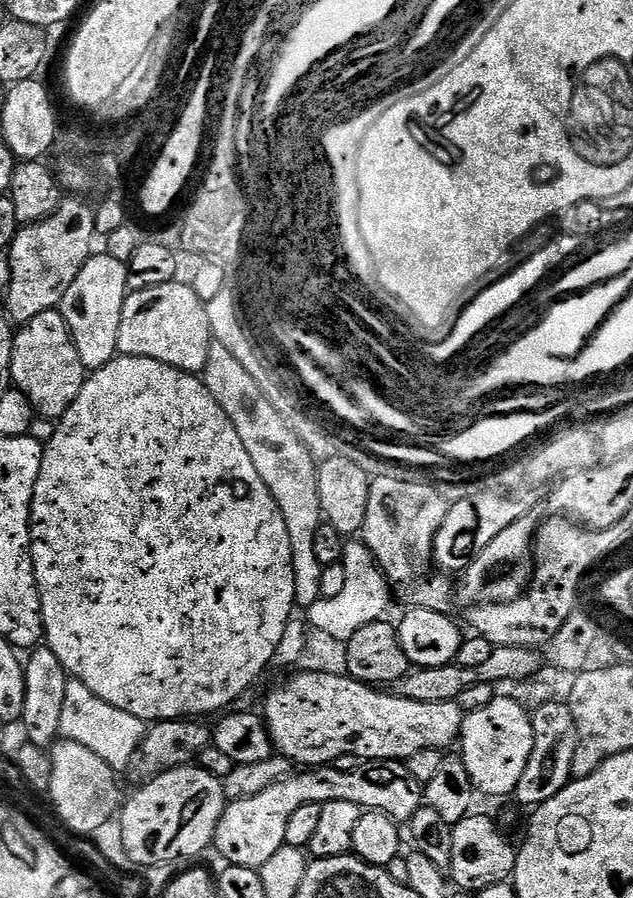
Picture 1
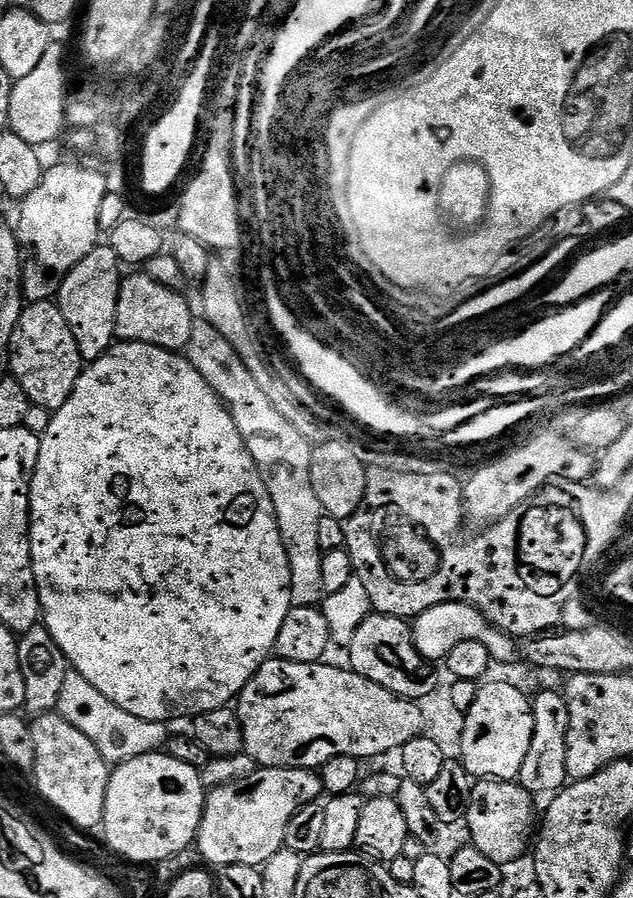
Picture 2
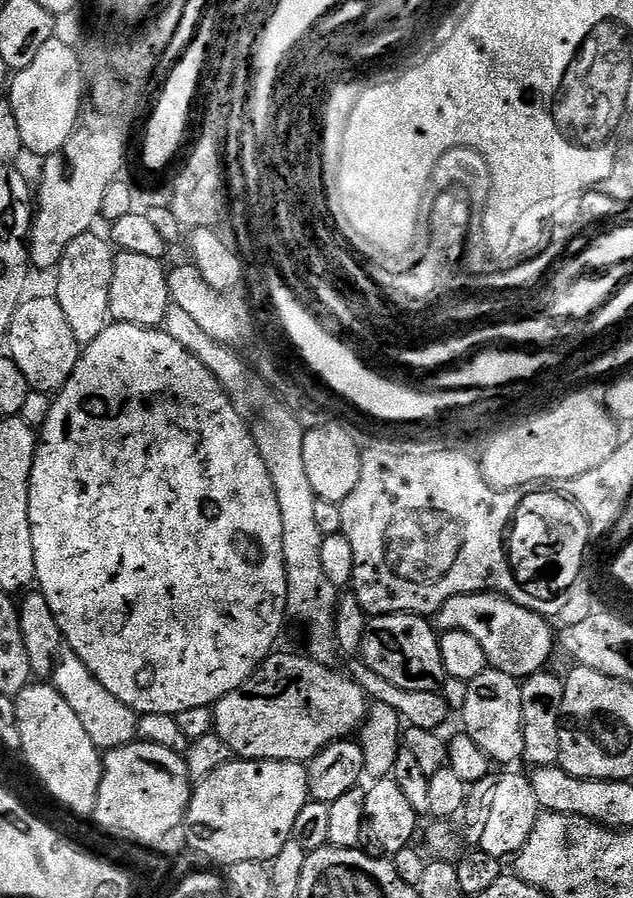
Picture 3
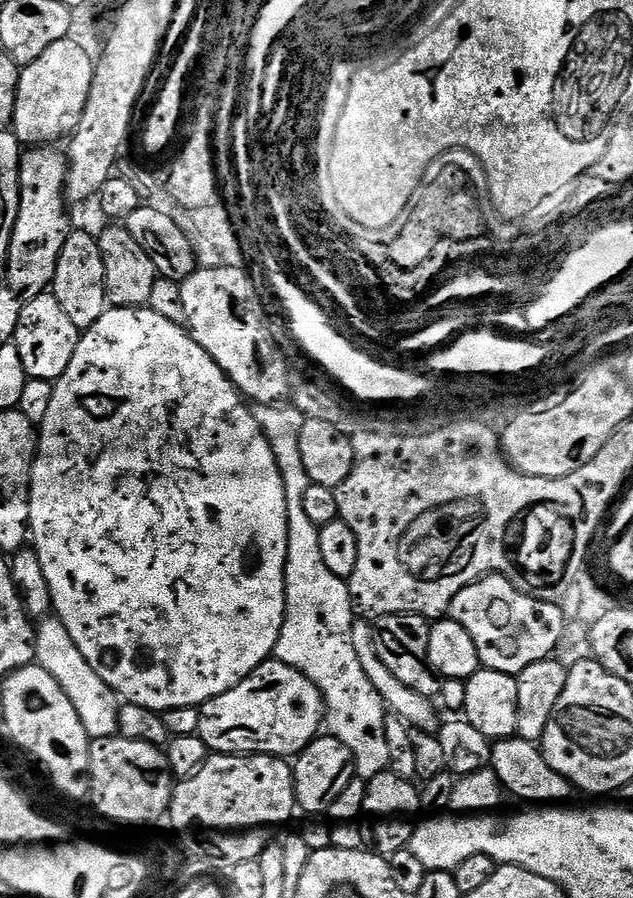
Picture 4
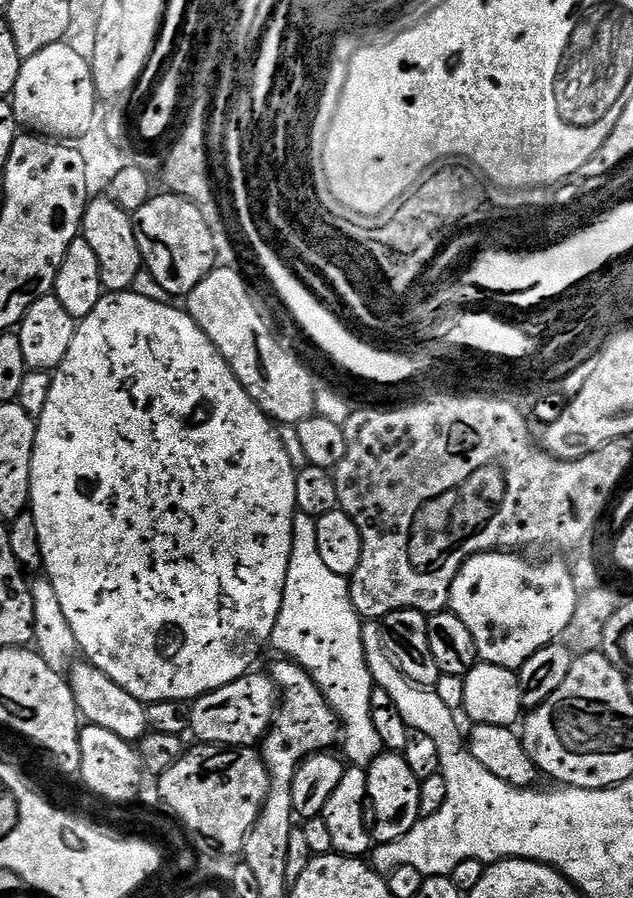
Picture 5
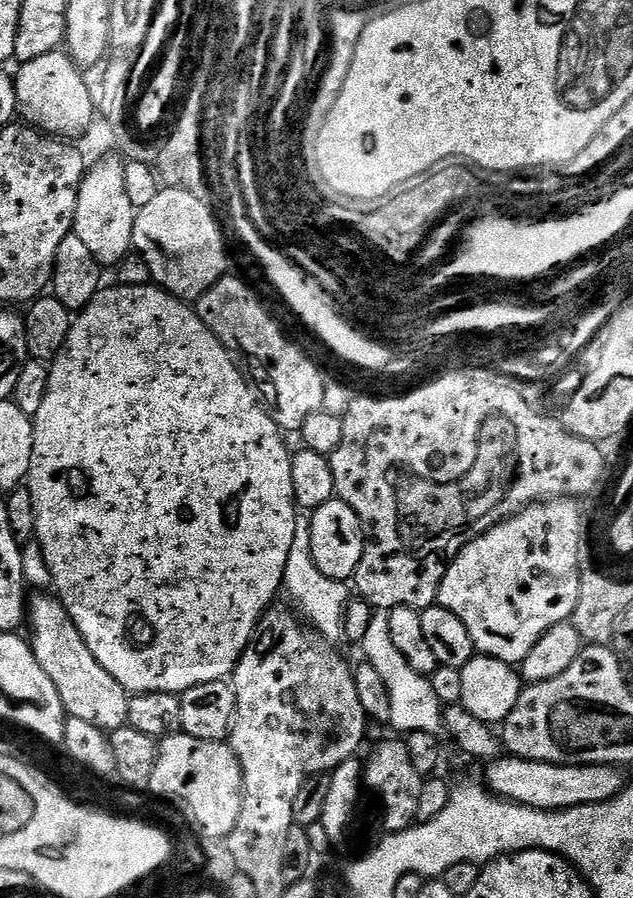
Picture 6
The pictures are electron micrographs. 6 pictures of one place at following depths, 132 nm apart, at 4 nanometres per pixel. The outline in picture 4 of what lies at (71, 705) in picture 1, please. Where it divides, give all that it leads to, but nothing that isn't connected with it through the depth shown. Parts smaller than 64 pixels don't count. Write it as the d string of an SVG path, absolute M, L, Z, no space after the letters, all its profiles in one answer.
M55 614L45 616L35 625L35 630L35 663L46 670L46 674L50 674L58 686L62 686L62 694L70 698L74 710L78 710L78 718L82 718L82 726L86 726L88 739L101 740L117 735L120 730L121 697L117 696L113 688L106 686L106 682L98 678L94 666L82 658L82 650L78 650L78 646L74 646L74 638L70 638L70 630L66 630L64 623Z

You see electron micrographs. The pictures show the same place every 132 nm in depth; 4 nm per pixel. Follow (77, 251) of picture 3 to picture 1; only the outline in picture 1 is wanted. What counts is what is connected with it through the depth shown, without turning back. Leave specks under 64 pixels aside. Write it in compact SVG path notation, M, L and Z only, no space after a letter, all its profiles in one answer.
M107 254L89 256L82 270L78 270L78 278L74 278L70 290L66 290L58 311L70 330L85 370L101 368L116 359L118 325L122 323L122 306L129 291L127 263Z

